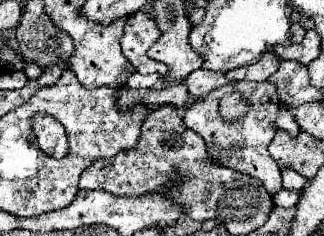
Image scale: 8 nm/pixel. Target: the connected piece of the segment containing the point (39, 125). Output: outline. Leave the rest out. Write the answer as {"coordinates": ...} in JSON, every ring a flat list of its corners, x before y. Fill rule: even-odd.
{"coordinates":[[35,114,31,118,31,128,37,136,39,148,45,154,55,156,55,158,61,158,63,154,67,154,67,136,59,120,55,120,49,114]]}

